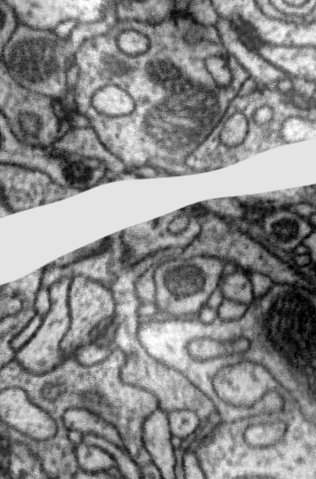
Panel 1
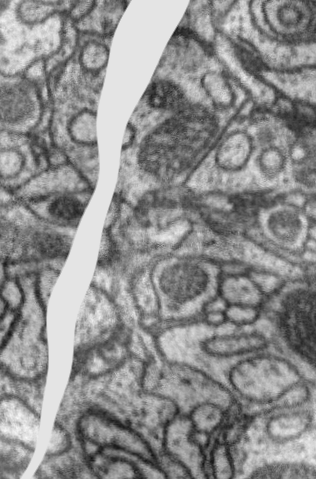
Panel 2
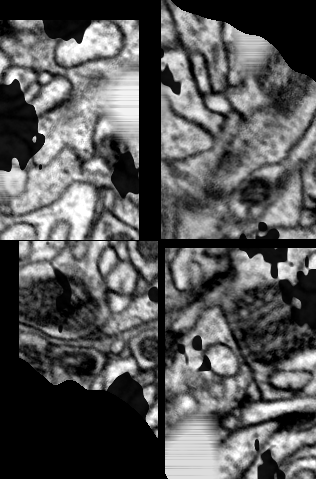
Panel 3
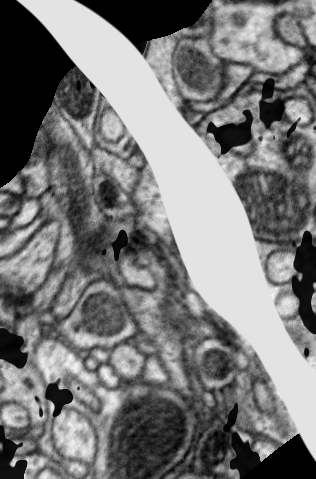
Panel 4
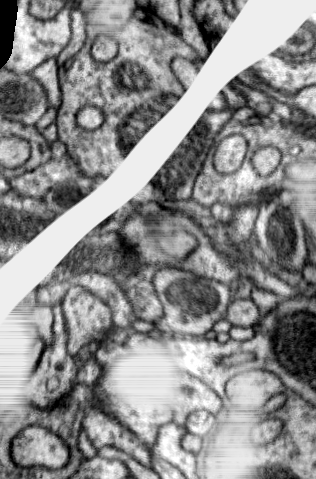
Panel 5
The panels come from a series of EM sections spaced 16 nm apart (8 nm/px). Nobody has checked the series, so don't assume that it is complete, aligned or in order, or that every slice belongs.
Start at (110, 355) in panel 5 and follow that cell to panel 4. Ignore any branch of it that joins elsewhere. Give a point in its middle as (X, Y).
(4, 311)

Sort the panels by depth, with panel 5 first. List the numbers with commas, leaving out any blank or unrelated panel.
5, 4, 2, 3, 1

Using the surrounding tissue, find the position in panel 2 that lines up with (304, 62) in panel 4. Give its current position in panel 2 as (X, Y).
(64, 18)

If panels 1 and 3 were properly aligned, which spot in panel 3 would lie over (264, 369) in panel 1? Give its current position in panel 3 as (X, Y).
(48, 257)

